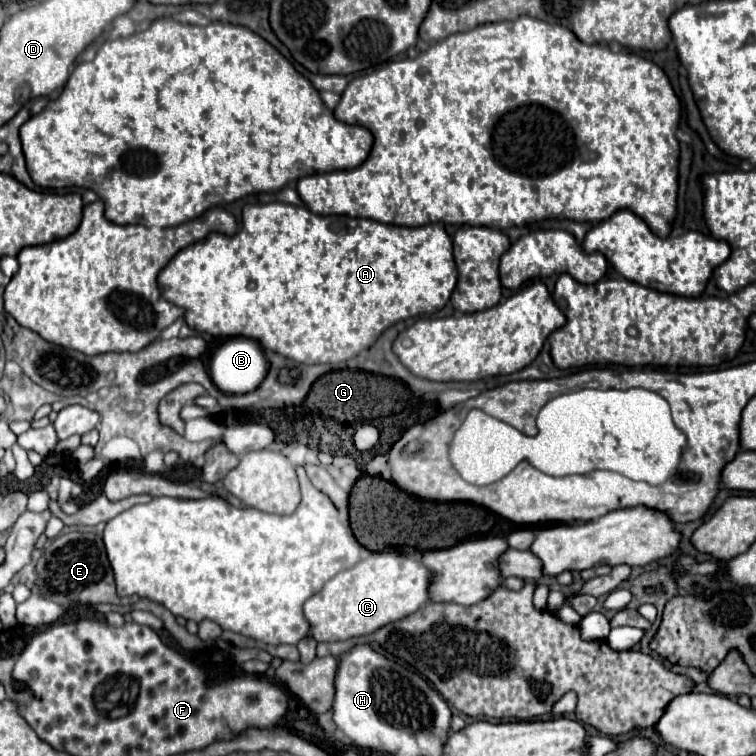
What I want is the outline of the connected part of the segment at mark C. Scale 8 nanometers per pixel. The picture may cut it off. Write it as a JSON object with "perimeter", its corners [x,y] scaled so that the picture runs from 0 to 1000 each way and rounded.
{"perimeter":[[[496,730],[493,738],[488,735],[440,762],[427,780],[401,799],[409,839],[419,849],[443,849],[493,839],[504,828],[530,820],[560,802],[565,796],[565,772],[567,757],[554,741],[530,741],[520,730]]]}

